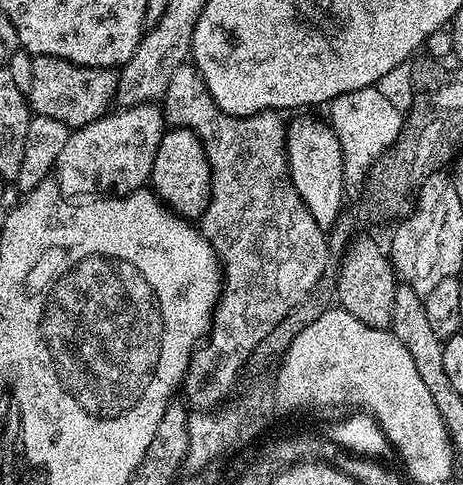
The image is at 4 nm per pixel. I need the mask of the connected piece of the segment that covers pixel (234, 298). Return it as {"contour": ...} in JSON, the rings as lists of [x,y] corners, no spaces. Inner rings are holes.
{"contour":[[[192,63],[180,65],[175,70],[175,75],[171,75],[171,83],[167,83],[167,91],[163,98],[163,112],[166,122],[172,128],[190,129],[203,143],[203,151],[205,152],[205,158],[211,171],[211,195],[209,196],[209,202],[203,211],[203,215],[199,218],[199,228],[201,234],[209,240],[211,247],[217,252],[217,257],[221,261],[223,284],[221,287],[221,297],[217,301],[217,308],[213,311],[213,323],[209,327],[207,336],[193,350],[193,354],[189,360],[189,366],[185,372],[185,380],[183,382],[183,394],[185,393],[186,397],[184,400],[190,406],[193,404],[192,408],[194,410],[213,411],[230,396],[228,393],[232,391],[233,384],[236,383],[237,376],[241,373],[241,368],[244,370],[248,366],[249,357],[255,351],[255,347],[259,347],[259,343],[263,343],[263,339],[267,339],[267,335],[271,335],[271,331],[275,331],[275,327],[279,327],[279,323],[283,323],[283,319],[287,319],[287,315],[291,315],[291,307],[295,307],[300,303],[307,295],[307,291],[311,291],[311,287],[315,287],[315,283],[319,283],[319,279],[326,276],[327,269],[325,269],[325,264],[329,261],[329,245],[325,242],[327,233],[326,230],[319,227],[319,223],[315,223],[311,211],[307,211],[307,207],[303,203],[299,191],[295,191],[295,187],[293,186],[293,180],[289,174],[289,164],[287,163],[287,151],[285,150],[287,121],[286,118],[281,118],[284,116],[280,112],[264,109],[262,113],[252,113],[246,117],[233,117],[230,113],[224,113],[215,103],[211,91],[207,91],[205,80],[201,78],[201,73],[198,71],[197,66]]]}

